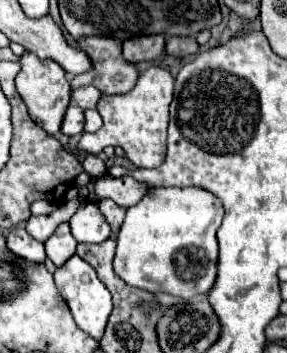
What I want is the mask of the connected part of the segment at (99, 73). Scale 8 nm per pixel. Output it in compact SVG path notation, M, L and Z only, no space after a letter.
M88 36L78 42L78 48L92 56L92 72L72 76L70 86L96 86L104 94L124 94L132 90L138 78L138 70L128 64L122 54L120 40L104 36Z

